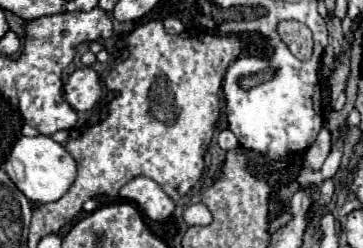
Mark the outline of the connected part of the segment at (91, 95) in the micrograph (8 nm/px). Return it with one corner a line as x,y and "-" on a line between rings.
80,68
72,72
68,82
64,84
64,96
76,112
90,110
98,102
100,94
102,86
94,68

